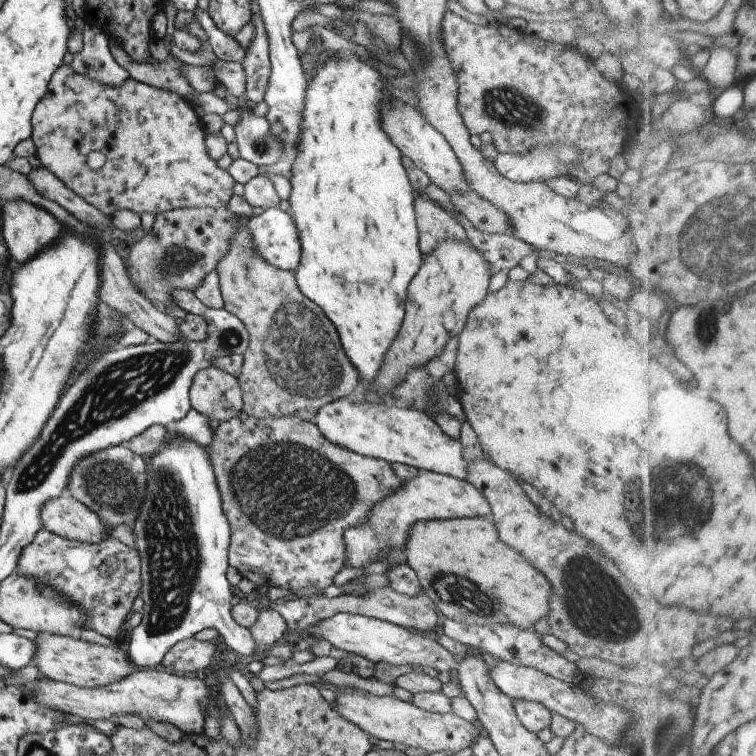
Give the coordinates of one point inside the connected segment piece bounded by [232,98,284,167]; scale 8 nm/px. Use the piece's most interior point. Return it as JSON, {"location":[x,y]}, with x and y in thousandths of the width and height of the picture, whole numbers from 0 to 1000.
{"location":[337,190]}

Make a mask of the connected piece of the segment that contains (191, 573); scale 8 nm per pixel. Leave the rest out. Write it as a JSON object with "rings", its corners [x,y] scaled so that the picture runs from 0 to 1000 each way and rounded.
{"rings":[[[234,575],[224,577],[221,585],[192,610],[192,656],[173,693],[177,725],[185,741],[187,775],[183,786],[189,794],[188,820],[171,839],[169,872],[181,886],[208,882],[229,852],[253,844],[269,831],[284,831],[290,847],[319,872],[345,876],[349,862],[340,857],[331,836],[316,828],[304,813],[311,794],[298,766],[304,696],[294,676],[294,659],[272,593]]]}

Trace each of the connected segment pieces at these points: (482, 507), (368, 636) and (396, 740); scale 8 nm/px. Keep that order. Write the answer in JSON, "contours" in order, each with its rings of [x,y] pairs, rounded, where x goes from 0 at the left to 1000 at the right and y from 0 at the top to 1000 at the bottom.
{"contours":[[[[554,622],[550,632],[532,636],[529,648],[515,652],[496,665],[492,676],[475,694],[452,704],[458,725],[455,745],[467,751],[483,750],[488,743],[497,741],[504,729],[515,729],[517,724],[533,726],[541,697],[545,697],[546,692],[612,684],[647,684],[647,680],[646,664],[622,638]]],[[[446,811],[439,816],[427,819],[418,827],[413,827],[405,835],[407,841],[410,840],[417,847],[430,845],[443,857],[462,862],[462,865],[474,865],[493,877],[533,878],[537,885],[542,885],[544,881],[557,881],[557,884],[565,881],[565,884],[573,884],[579,890],[597,889],[599,884],[604,886],[606,876],[597,862],[589,860],[577,848],[577,839],[537,832],[504,819],[495,819],[483,813]]],[[[454,913],[443,918],[443,938],[454,951],[471,958],[478,966],[481,966],[493,981],[501,979],[515,979],[521,987],[546,987],[546,989],[558,989],[566,996],[583,995],[607,995],[618,989],[628,974],[635,974],[632,963],[622,955],[594,943],[569,943],[553,938],[546,930],[533,929],[521,921],[493,921],[472,913]]]]}

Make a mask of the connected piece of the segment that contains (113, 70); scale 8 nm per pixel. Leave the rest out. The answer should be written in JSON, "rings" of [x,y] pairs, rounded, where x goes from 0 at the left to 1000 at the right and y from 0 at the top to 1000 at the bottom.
{"rings":[[[112,30],[108,38],[108,63],[97,71],[91,87],[97,95],[130,106],[142,114],[157,114],[169,101],[155,86],[143,62],[144,49],[126,33]]]}

